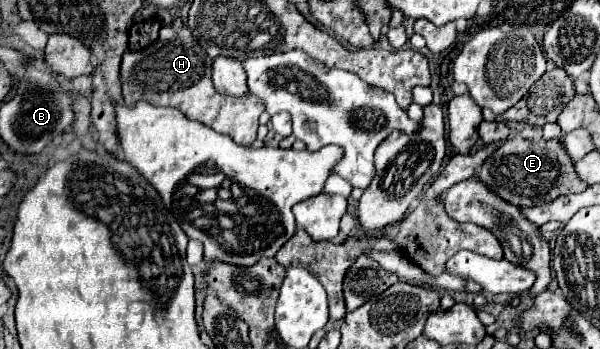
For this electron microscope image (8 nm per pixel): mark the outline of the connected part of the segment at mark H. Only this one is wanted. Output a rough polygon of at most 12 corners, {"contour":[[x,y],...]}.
{"contour":[[196,40],[128,50],[124,104],[146,100],[230,136],[257,137],[262,100],[218,94]]}

